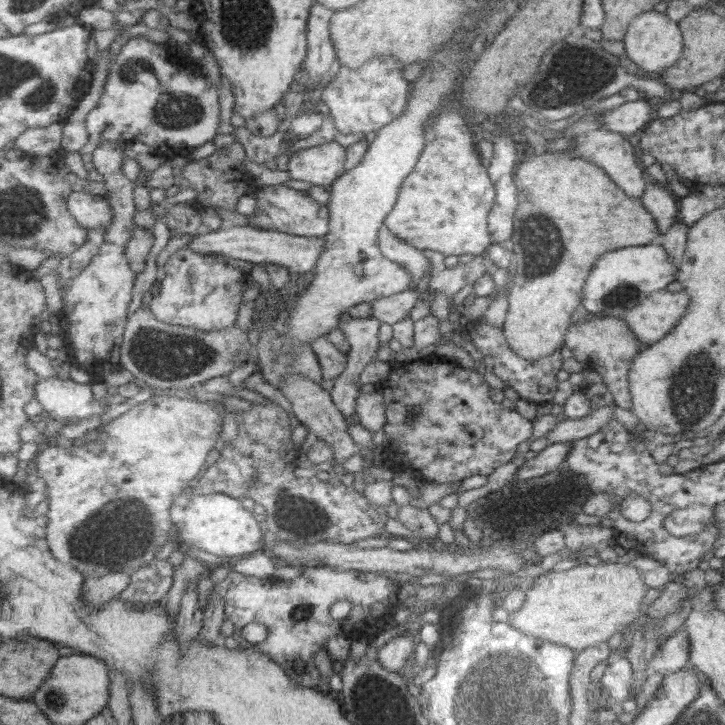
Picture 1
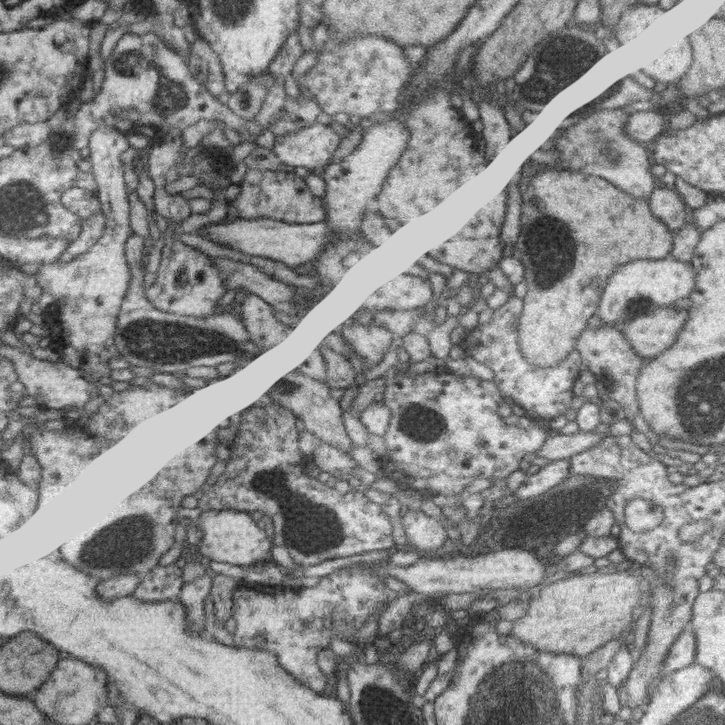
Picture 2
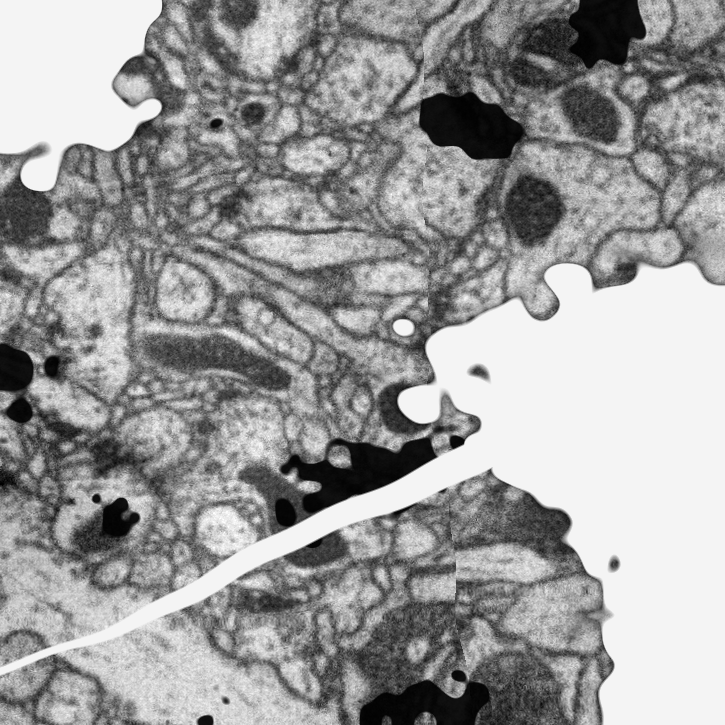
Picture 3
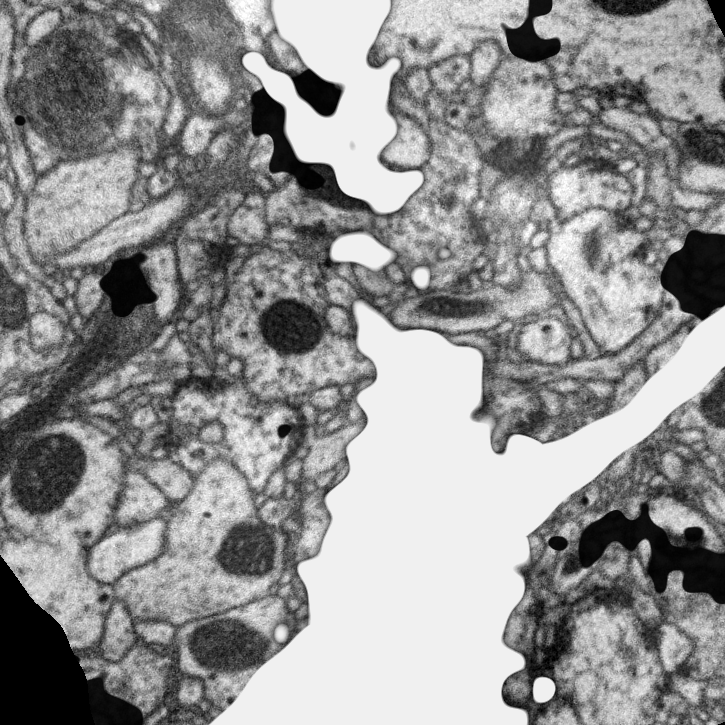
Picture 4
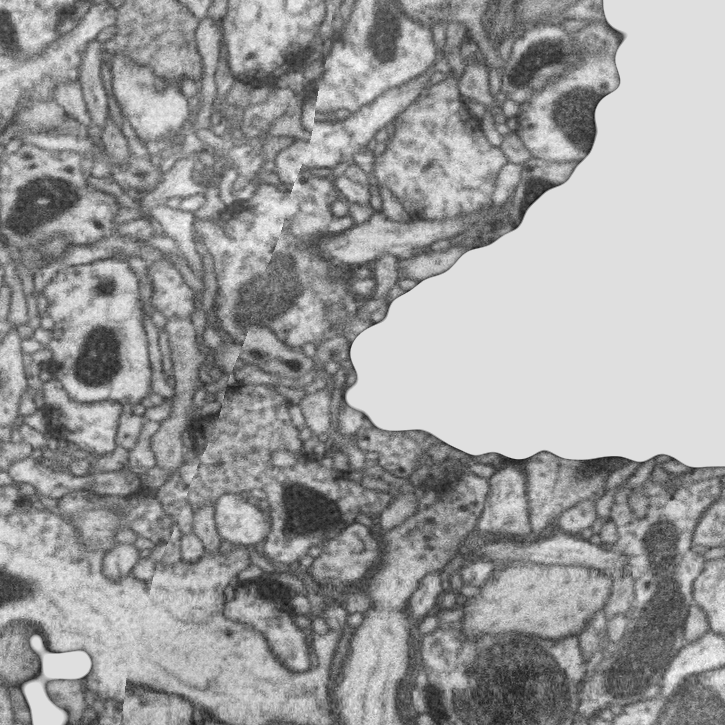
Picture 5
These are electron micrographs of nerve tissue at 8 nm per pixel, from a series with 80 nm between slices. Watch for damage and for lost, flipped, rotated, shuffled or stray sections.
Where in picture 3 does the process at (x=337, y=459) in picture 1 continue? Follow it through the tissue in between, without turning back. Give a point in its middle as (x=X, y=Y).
(x=175, y=351)

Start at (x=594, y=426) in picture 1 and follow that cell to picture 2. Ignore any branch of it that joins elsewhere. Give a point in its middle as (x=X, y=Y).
(x=560, y=447)

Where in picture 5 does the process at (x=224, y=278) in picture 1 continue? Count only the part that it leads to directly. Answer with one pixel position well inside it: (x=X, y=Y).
(x=170, y=294)

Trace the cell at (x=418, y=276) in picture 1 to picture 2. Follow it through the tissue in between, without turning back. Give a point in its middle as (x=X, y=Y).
(x=373, y=226)

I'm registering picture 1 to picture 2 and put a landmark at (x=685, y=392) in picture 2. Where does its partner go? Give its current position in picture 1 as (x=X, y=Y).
(x=672, y=376)

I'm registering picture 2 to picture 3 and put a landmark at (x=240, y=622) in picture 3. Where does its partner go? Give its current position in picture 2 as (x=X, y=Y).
(x=240, y=609)

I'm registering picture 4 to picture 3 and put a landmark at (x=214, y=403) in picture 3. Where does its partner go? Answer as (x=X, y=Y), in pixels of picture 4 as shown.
(x=475, y=264)

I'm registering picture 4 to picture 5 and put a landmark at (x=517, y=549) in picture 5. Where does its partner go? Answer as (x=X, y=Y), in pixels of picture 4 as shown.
(x=131, y=231)

